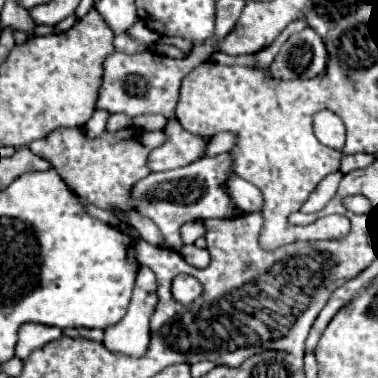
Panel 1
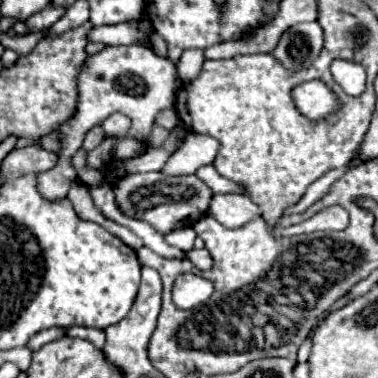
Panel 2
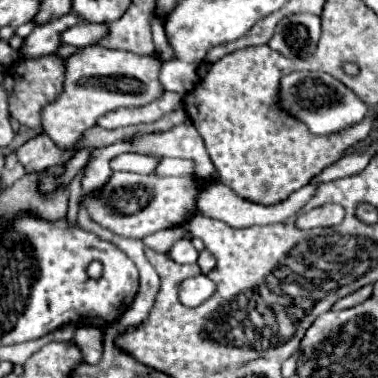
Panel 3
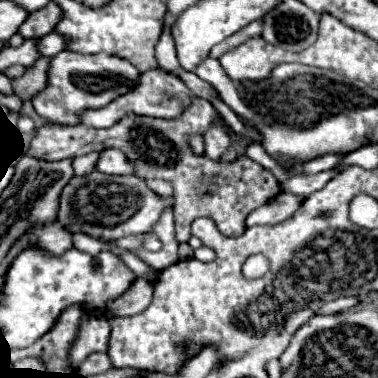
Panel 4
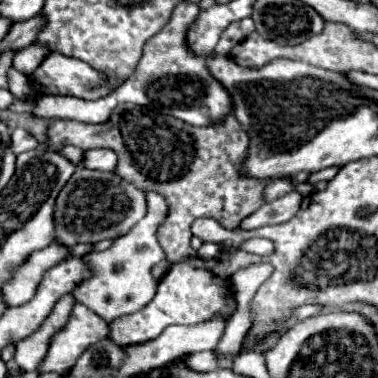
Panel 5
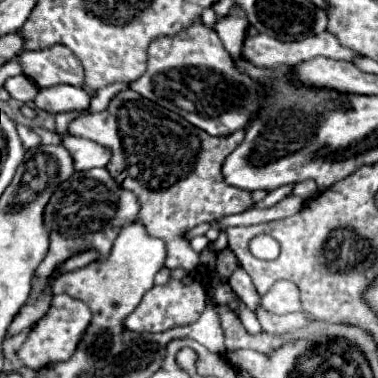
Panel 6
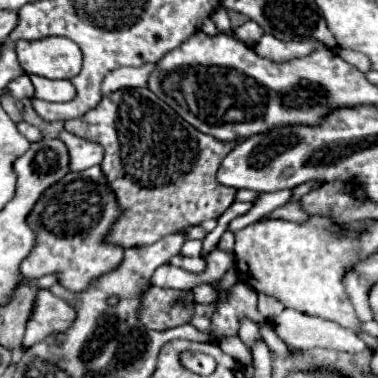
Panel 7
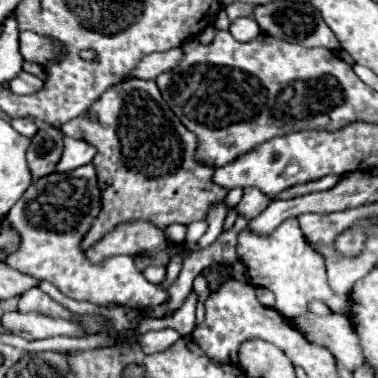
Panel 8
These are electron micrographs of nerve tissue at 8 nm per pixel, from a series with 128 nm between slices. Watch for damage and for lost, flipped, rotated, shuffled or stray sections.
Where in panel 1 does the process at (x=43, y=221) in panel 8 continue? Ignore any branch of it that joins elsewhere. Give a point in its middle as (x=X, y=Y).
(x=196, y=193)

